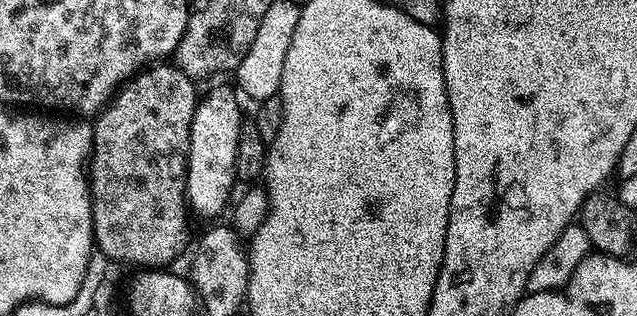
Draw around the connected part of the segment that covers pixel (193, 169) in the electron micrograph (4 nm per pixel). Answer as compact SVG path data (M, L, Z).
M235 87L212 88L199 97L194 118L190 126L190 146L188 147L188 182L186 195L193 213L201 212L204 216L216 216L227 209L233 195L232 184L237 183L236 155L238 154L238 134L240 100Z

